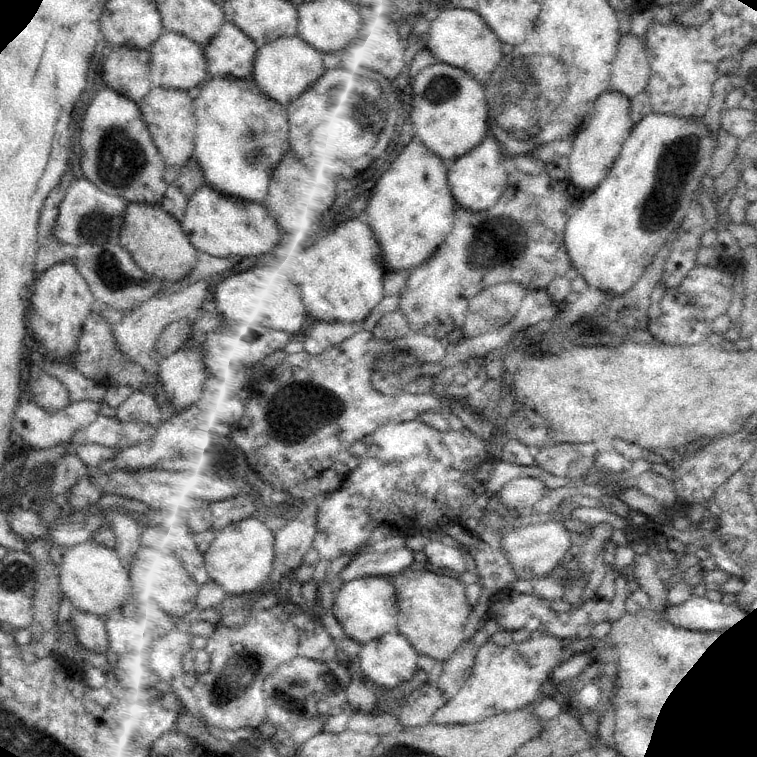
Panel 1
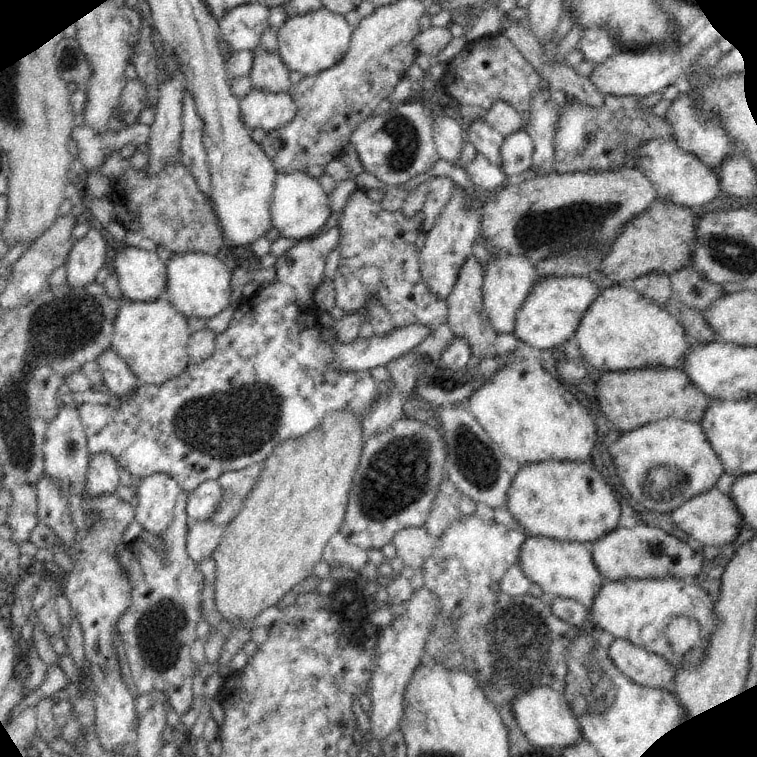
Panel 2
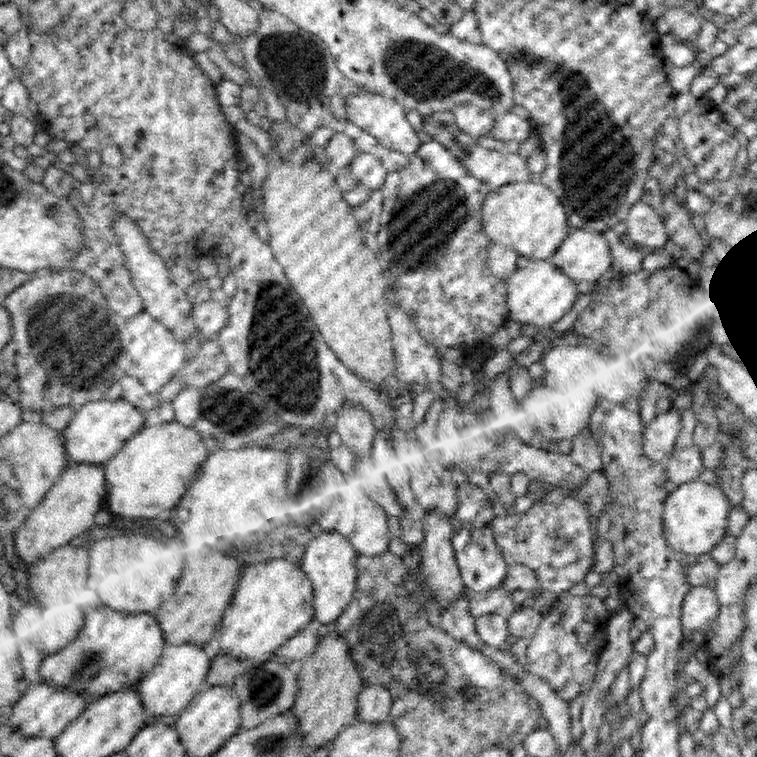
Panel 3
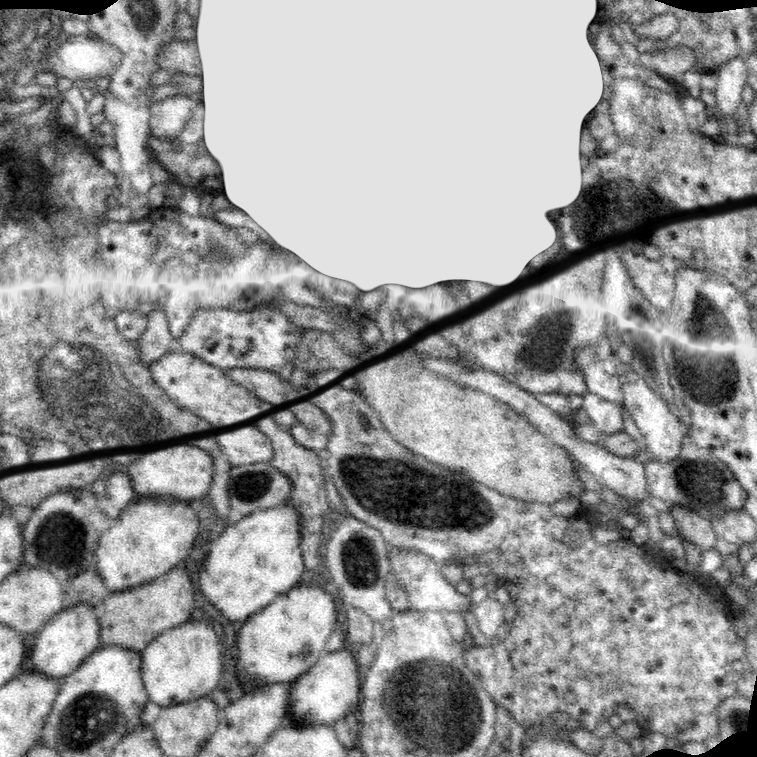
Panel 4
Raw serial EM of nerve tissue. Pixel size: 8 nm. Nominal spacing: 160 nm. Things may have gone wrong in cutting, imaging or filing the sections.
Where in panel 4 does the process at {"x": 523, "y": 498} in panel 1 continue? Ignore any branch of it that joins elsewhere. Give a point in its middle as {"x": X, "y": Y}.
{"x": 607, "y": 418}

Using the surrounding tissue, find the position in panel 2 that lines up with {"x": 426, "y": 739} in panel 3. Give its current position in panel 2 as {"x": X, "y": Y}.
{"x": 651, "y": 133}

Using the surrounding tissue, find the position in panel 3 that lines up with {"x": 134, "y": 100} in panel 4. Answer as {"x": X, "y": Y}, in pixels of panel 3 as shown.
{"x": 713, "y": 648}

